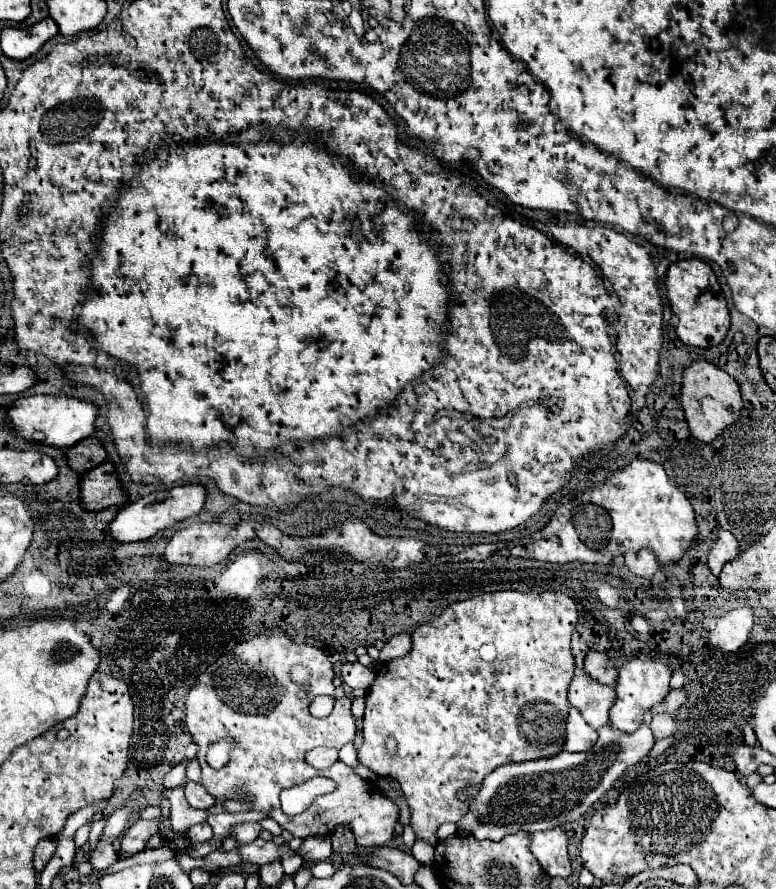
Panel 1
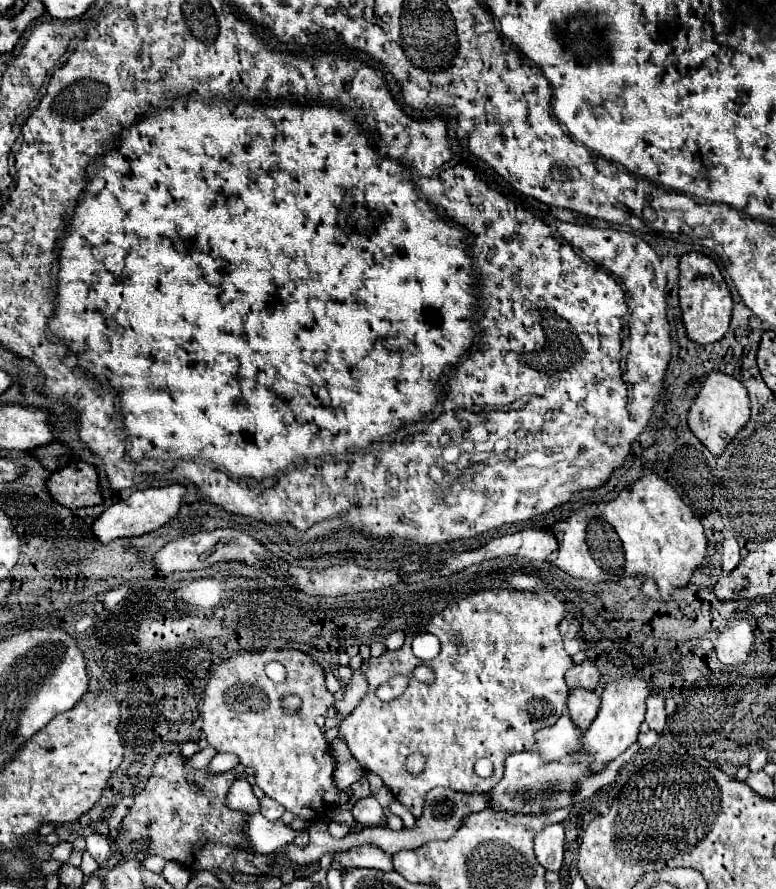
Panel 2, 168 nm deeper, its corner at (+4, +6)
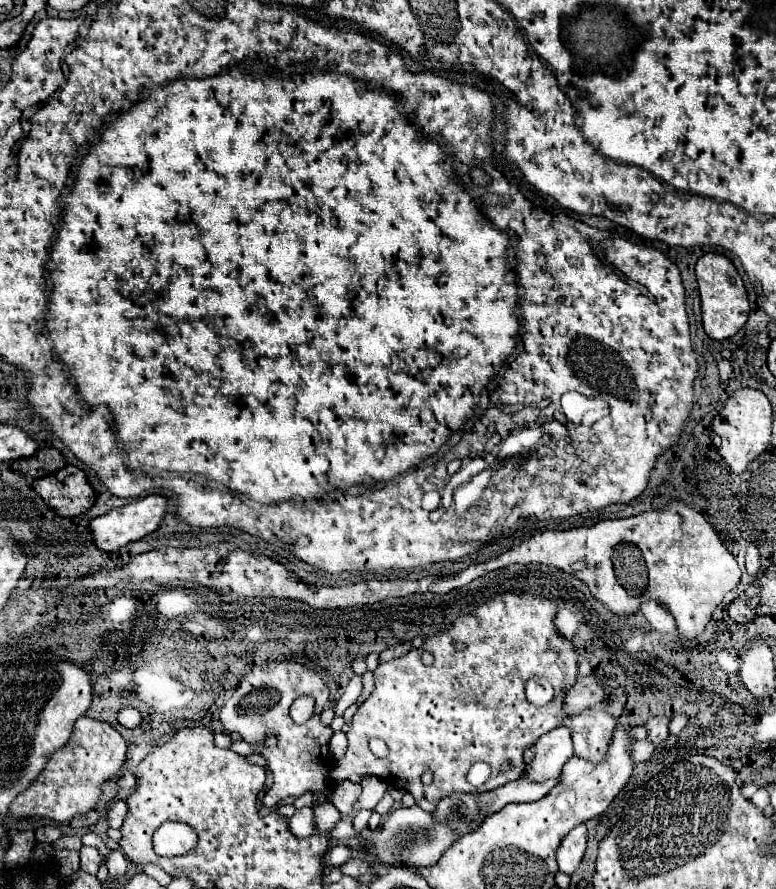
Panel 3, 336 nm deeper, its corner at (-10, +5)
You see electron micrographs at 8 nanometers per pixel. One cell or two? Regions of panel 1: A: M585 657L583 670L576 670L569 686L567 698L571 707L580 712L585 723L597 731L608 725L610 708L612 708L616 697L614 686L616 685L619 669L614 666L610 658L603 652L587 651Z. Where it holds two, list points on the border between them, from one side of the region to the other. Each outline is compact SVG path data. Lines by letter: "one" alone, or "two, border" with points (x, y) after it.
A: two, border (582, 671), (596, 682), (613, 686)

